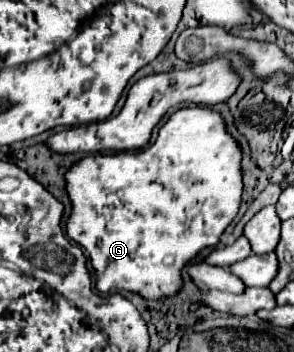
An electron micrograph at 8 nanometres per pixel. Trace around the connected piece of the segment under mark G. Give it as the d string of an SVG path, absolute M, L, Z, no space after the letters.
M182 107L178 111L174 111L170 115L170 119L160 127L158 131L158 139L154 141L154 145L150 149L142 149L142 151L128 151L128 153L92 153L82 157L80 161L76 161L64 175L66 179L66 191L72 203L72 211L70 217L66 221L66 233L72 241L76 241L80 247L84 247L84 251L88 251L90 255L90 263L96 269L96 289L100 293L110 293L110 291L130 291L130 293L138 293L144 299L150 301L162 301L166 297L174 297L182 285L182 269L188 261L192 261L198 251L206 249L206 247L214 247L220 243L222 233L226 231L226 227L234 221L240 203L242 203L242 149L238 145L238 141L228 133L226 129L226 121L222 117L220 111L210 109L210 107Z

